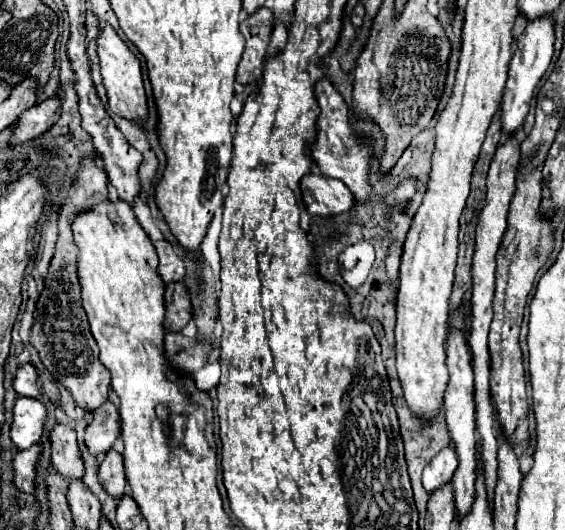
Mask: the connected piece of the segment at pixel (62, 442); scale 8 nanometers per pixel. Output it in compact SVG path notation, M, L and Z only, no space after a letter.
M54 425L50 429L50 443L52 443L52 465L58 469L58 473L72 481L72 477L82 479L84 477L84 465L76 443L76 431L70 425Z

